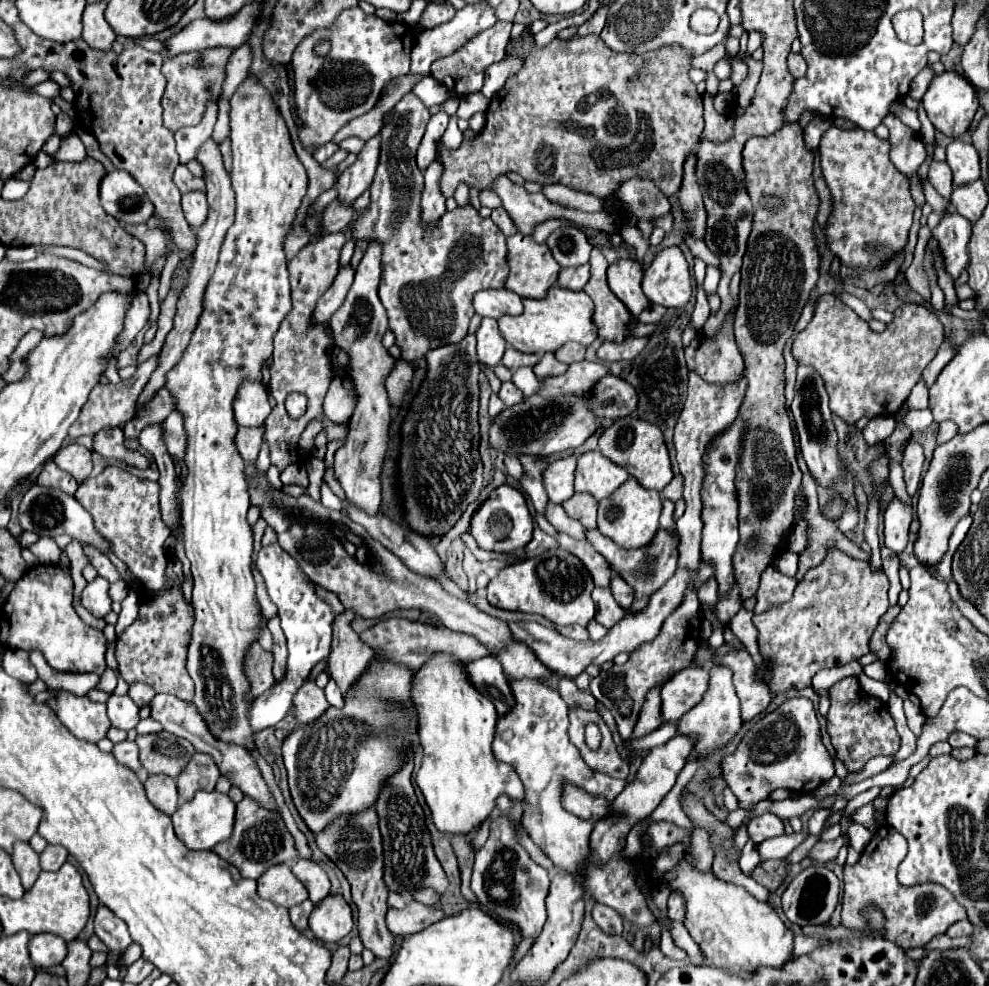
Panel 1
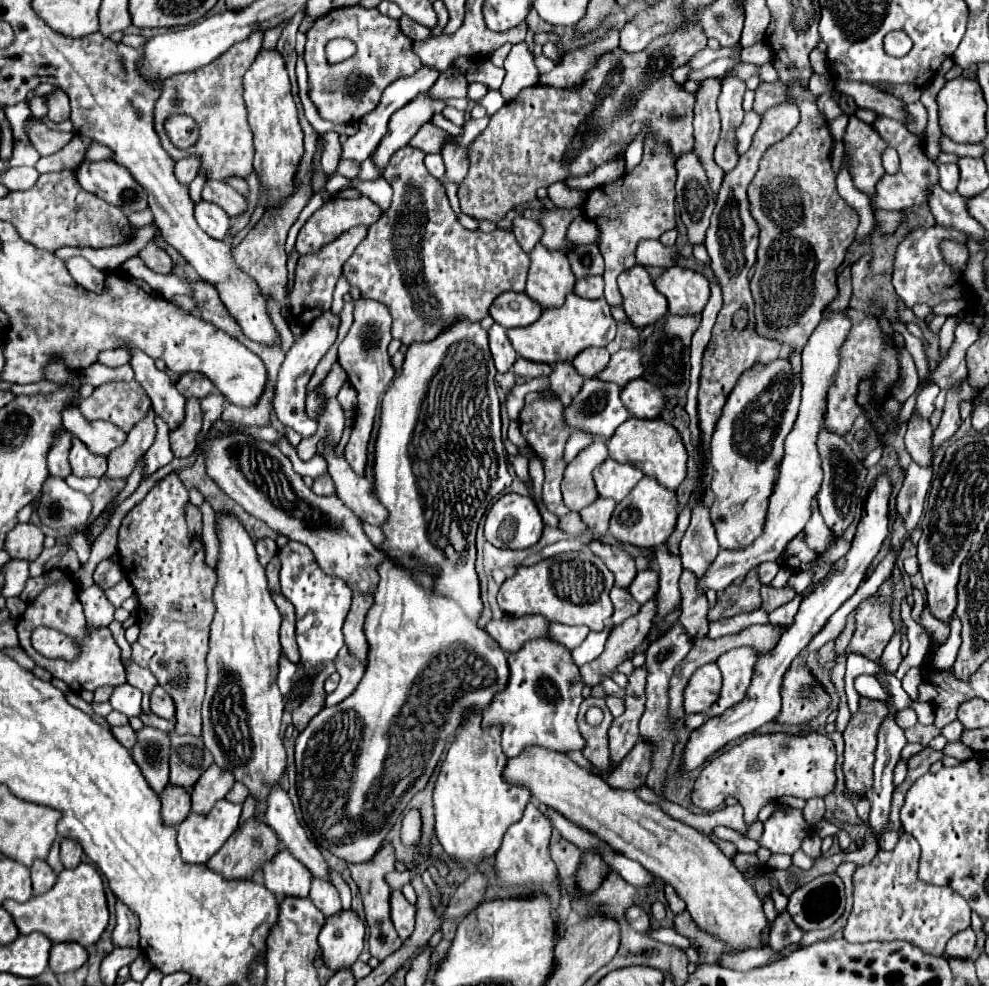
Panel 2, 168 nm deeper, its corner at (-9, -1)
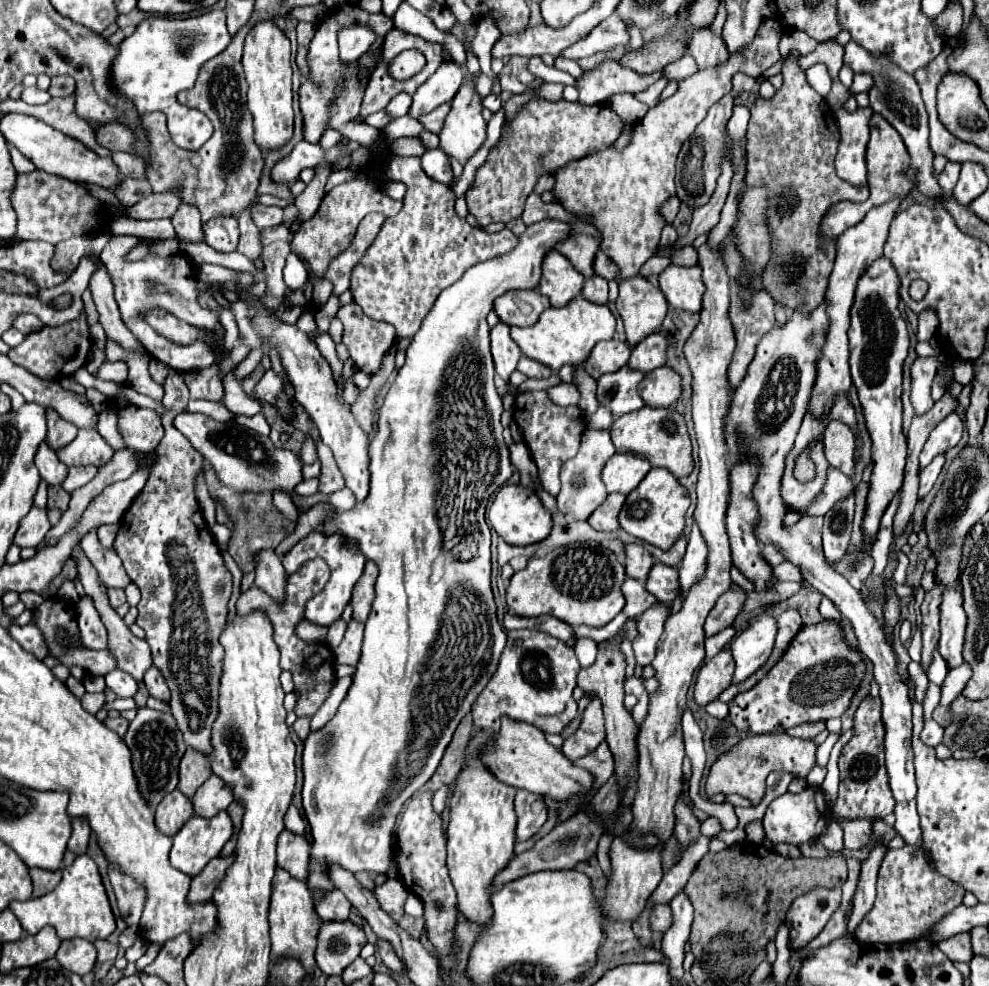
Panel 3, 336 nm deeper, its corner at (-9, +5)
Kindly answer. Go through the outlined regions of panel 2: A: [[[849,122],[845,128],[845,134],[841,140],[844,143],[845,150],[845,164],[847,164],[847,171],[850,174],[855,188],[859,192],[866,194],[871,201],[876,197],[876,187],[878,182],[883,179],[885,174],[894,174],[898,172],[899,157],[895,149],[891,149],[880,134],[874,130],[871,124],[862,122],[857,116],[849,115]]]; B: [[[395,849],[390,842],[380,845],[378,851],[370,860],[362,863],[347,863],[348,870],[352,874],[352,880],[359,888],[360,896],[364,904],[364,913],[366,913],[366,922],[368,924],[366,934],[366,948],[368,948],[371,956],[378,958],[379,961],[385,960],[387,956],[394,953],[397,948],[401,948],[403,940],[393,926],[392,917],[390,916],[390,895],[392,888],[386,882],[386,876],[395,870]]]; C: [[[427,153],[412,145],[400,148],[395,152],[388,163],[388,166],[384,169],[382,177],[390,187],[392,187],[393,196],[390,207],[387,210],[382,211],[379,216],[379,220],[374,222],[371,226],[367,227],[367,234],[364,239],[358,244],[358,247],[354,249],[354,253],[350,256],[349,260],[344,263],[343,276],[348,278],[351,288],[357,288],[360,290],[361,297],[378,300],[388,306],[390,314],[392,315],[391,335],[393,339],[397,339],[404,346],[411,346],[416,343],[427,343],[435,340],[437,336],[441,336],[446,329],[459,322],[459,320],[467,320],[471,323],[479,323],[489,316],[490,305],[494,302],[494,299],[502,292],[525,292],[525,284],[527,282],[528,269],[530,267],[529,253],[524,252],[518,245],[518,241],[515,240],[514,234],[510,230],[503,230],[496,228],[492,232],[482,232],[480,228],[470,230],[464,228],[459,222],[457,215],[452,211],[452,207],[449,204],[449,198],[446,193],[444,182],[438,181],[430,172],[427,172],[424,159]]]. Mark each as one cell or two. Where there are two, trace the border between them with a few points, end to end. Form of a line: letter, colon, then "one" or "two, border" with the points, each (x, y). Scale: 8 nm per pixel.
A: two, border (889, 148), (881, 154), (881, 165), (886, 173)
B: one
C: one

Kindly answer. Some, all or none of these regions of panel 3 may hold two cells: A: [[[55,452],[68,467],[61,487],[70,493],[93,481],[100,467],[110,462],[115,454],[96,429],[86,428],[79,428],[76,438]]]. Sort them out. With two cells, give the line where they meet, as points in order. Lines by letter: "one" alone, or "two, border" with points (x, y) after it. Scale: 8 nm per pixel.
A: two, border (68, 467), (79, 464), (92, 464), (99, 467)

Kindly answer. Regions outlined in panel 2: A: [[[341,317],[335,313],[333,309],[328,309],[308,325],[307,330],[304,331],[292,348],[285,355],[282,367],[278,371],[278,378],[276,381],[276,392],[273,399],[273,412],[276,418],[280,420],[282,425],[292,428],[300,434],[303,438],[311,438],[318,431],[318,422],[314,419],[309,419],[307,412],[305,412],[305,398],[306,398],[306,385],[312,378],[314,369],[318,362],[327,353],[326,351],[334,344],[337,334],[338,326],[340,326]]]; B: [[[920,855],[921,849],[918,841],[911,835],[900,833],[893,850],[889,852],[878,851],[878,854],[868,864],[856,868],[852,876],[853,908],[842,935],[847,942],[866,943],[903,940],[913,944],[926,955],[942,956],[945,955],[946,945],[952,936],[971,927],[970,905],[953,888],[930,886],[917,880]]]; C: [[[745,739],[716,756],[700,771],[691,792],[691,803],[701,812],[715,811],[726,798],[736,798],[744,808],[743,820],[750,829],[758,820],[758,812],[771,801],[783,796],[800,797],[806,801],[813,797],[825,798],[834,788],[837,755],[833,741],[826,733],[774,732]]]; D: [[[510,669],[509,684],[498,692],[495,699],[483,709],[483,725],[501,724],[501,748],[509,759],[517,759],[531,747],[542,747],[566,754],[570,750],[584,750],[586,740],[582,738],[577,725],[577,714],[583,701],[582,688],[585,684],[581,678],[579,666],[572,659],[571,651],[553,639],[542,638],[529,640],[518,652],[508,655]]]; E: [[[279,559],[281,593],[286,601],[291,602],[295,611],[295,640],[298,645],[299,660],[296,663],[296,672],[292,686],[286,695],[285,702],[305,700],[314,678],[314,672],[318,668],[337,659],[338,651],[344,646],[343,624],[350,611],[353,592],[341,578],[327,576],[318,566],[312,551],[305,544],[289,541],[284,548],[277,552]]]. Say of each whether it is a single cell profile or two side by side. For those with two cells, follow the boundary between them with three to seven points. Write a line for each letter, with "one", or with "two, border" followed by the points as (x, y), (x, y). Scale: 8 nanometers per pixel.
A: one
B: one
C: one
D: one
E: one

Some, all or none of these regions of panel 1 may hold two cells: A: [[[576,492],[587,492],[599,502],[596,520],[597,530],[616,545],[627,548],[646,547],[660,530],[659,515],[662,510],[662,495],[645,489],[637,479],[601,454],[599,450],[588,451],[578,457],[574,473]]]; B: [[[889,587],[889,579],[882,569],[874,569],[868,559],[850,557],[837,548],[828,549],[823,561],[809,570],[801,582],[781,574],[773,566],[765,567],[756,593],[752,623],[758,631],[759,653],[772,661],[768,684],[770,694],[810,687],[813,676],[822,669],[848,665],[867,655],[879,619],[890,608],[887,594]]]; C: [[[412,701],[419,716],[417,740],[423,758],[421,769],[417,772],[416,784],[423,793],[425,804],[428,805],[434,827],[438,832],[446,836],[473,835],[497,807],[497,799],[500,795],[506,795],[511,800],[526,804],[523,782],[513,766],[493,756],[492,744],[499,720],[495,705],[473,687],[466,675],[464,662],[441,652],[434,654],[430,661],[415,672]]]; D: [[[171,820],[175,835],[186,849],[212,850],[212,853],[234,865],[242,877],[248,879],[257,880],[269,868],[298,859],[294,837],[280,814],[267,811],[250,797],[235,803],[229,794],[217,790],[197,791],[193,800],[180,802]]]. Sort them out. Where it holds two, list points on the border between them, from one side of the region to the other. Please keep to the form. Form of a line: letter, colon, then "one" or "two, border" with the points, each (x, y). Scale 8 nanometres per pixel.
A: two, border (629, 478), (614, 490), (599, 502)
B: two, border (798, 582), (788, 600), (773, 606), (769, 610), (754, 614)
C: one
D: two, border (236, 803), (231, 833), (227, 838), (219, 841), (212, 849)

